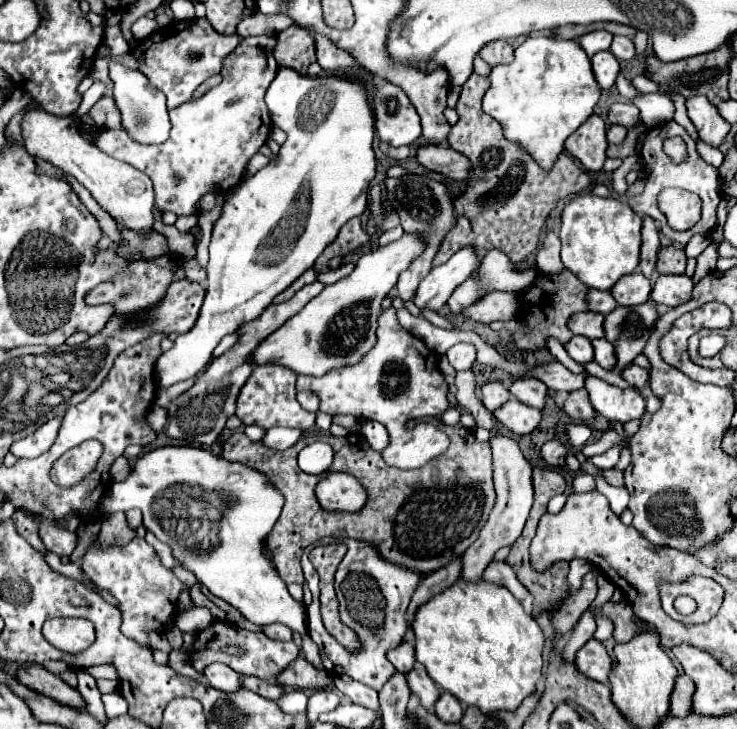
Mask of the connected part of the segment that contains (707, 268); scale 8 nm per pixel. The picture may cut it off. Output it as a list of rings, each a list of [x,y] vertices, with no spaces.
[[[711,241],[710,245],[696,258],[697,265],[692,277],[693,283],[698,283],[708,273],[716,268],[716,261],[718,259],[717,248],[721,242]]]

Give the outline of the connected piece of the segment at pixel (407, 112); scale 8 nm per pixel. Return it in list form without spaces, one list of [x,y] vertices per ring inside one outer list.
[[[374,81],[370,103],[376,115],[376,131],[382,141],[400,147],[420,137],[420,117],[400,87]]]

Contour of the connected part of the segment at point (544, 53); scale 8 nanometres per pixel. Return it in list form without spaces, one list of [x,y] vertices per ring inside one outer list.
[[[528,37],[520,47],[514,49],[514,61],[500,63],[490,73],[490,89],[484,95],[482,109],[494,117],[508,141],[516,143],[526,151],[544,171],[550,171],[564,151],[564,141],[572,135],[592,113],[600,101],[600,87],[594,79],[590,59],[576,41],[548,39],[548,37]]]

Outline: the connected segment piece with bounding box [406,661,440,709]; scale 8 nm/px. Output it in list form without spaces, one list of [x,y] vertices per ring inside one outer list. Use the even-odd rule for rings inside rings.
[[[416,661],[416,663],[414,663],[414,669],[406,675],[406,679],[408,679],[410,691],[412,691],[416,697],[420,697],[420,703],[422,703],[426,709],[432,709],[434,703],[436,703],[436,699],[438,699],[438,695],[440,695],[440,689],[438,689],[436,683],[428,677],[426,669]]]

